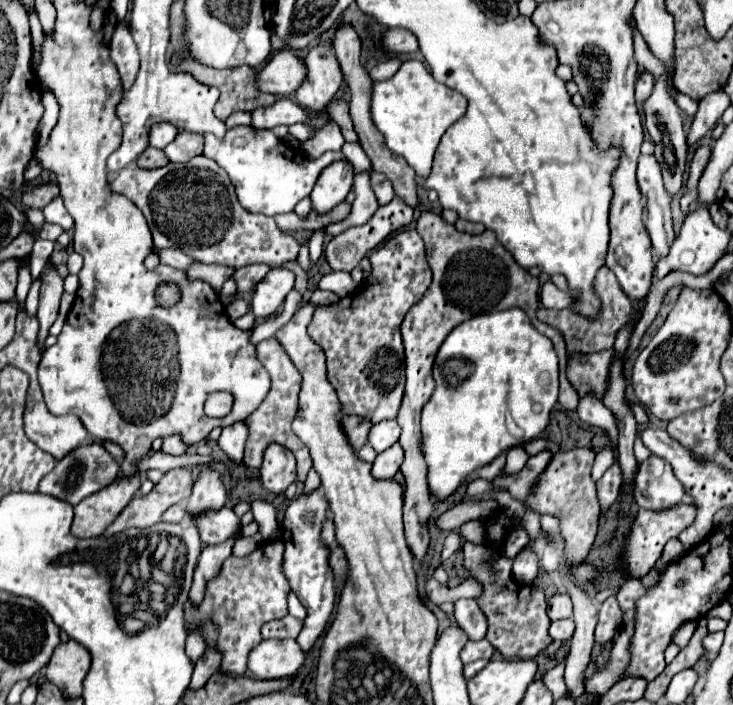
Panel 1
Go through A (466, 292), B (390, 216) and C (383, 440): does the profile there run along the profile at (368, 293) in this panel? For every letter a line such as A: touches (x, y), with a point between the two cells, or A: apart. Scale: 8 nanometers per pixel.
A: touches (407, 313)
B: touches (389, 236)
C: touches (384, 419)

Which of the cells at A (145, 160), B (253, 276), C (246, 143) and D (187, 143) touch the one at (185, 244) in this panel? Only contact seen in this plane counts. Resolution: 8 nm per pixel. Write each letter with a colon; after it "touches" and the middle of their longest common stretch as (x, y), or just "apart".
A: touches (151, 168)
B: touches (254, 263)
C: touches (234, 188)
D: touches (186, 161)

